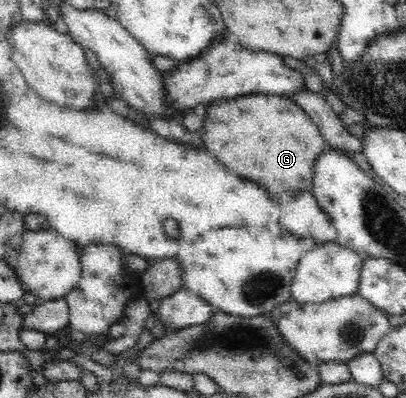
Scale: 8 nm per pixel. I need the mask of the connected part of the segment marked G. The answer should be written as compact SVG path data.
M252 94L247 97L219 99L206 108L202 120L204 148L213 153L219 162L231 172L249 178L253 182L263 180L270 198L281 198L281 194L299 194L301 190L313 190L313 173L317 158L329 148L319 127L292 98L271 94Z

